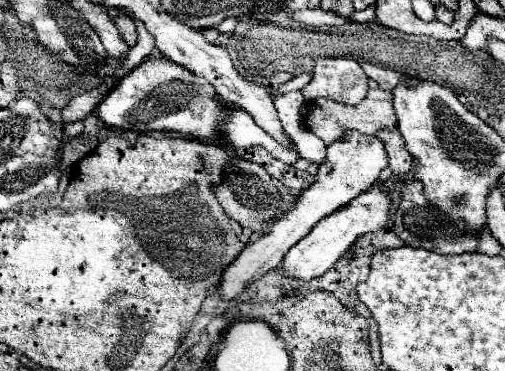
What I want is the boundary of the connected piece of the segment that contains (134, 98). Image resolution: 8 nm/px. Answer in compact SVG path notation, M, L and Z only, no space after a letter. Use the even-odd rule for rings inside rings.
M146 58L138 68L126 74L122 82L100 102L96 114L112 128L138 130L138 132L160 130L170 134L194 136L194 138L214 138L216 134L220 134L238 148L260 145L268 152L284 152L272 156L289 165L300 158L300 154L294 148L286 148L284 144L272 144L278 142L252 118L246 118L244 110L234 110L234 112L226 110L216 98L216 90L212 90L212 86L208 86L204 78L196 78L194 74L188 74L182 66L168 62L168 58ZM246 136L248 140L252 140L252 144L238 142L238 140L246 140Z

